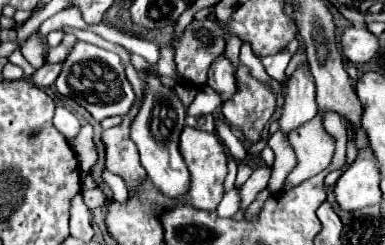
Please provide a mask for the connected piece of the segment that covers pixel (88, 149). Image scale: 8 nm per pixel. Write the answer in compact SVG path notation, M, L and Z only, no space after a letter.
M90 124L82 126L78 138L72 142L72 148L74 148L76 156L78 156L80 170L82 172L90 172L90 168L98 160L98 152L96 152L96 144L94 144L94 130L92 130Z

